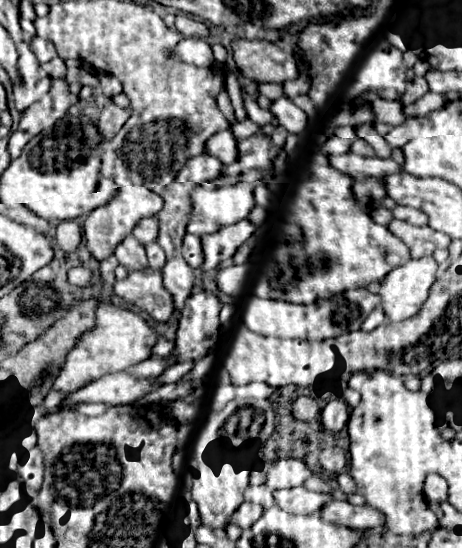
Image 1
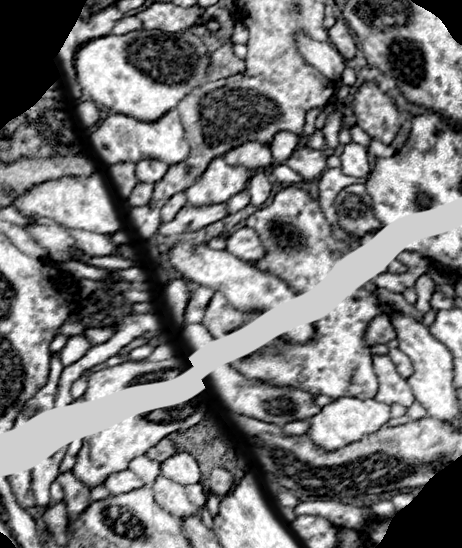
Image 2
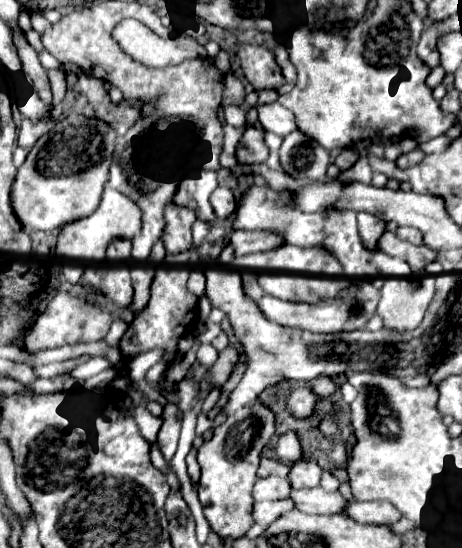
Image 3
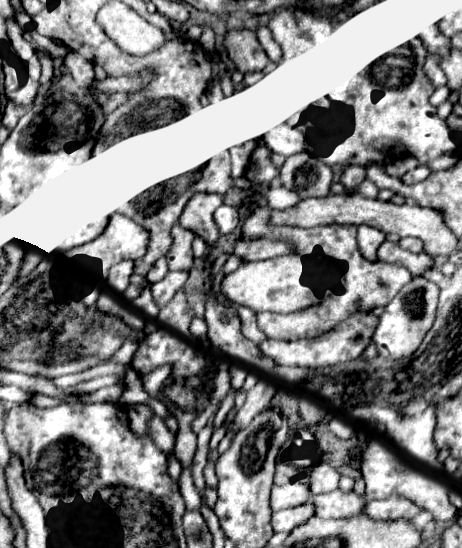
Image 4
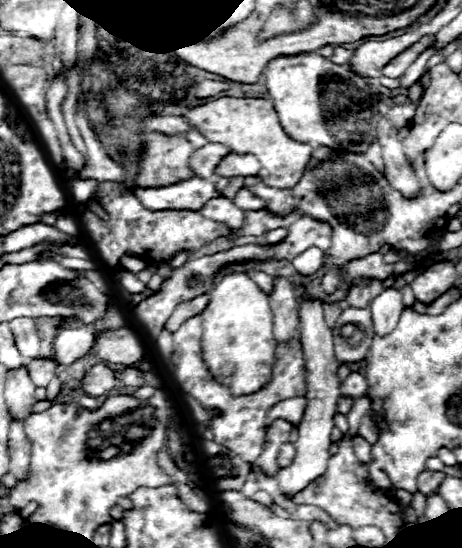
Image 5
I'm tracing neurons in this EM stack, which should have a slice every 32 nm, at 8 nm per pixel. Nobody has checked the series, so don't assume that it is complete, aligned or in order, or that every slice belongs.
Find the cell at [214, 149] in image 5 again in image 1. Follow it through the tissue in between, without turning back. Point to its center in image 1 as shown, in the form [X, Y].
[131, 254]

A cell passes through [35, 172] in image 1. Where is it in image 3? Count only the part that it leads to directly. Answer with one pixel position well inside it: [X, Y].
[65, 176]

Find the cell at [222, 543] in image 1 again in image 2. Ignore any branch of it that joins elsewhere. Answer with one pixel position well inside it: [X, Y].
[76, 494]

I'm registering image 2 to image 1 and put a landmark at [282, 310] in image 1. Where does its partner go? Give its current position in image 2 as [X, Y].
[223, 372]

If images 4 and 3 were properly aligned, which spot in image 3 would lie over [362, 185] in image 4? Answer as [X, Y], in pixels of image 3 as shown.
[359, 169]

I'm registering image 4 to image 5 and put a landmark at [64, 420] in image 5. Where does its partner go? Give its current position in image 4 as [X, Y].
[375, 461]

